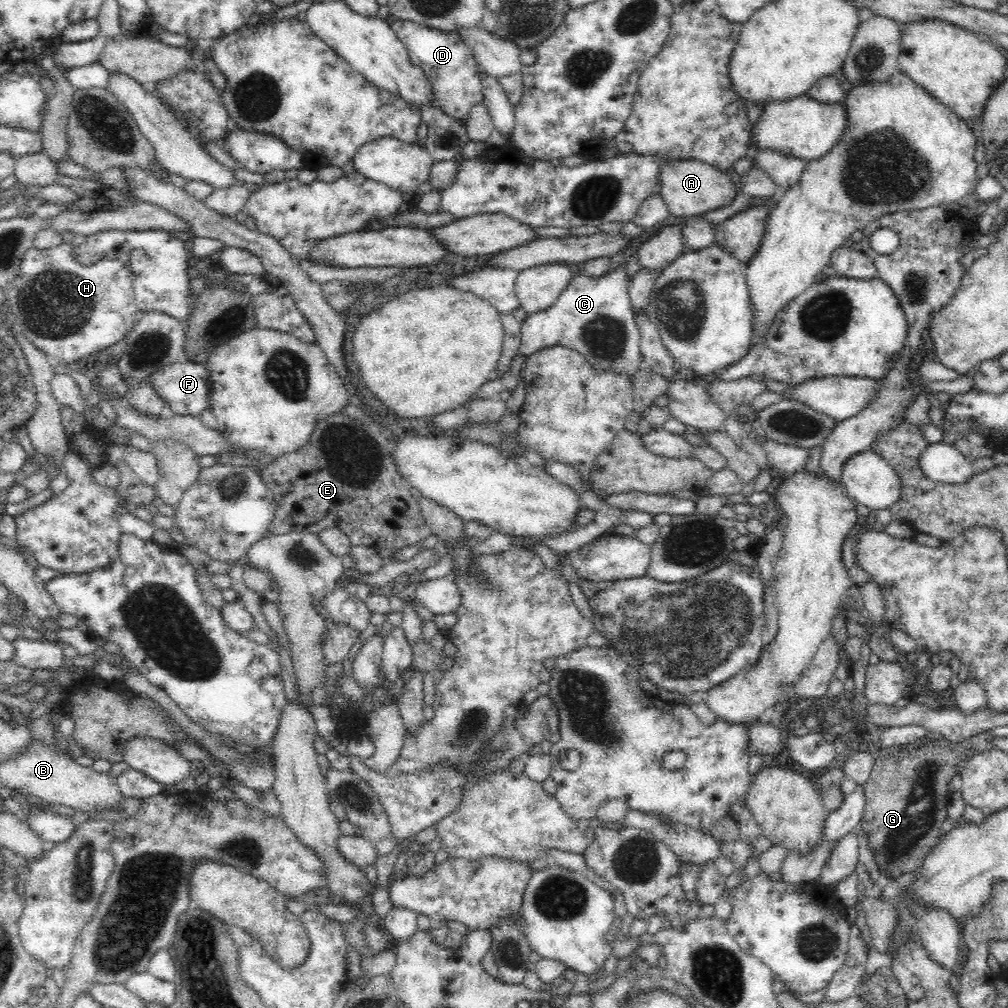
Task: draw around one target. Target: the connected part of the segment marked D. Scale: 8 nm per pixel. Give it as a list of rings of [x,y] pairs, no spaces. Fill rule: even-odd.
[[[397,19],[392,22],[391,27],[396,37],[406,45],[410,61],[426,73],[434,89],[434,97],[436,97],[436,105],[432,107],[463,122],[472,106],[483,102],[481,82],[486,73],[474,58],[469,47],[465,45],[462,37],[457,31],[442,31],[410,20]]]

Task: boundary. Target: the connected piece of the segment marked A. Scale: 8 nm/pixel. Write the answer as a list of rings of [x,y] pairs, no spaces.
[[[659,160],[659,182],[662,189],[658,192],[665,201],[670,215],[675,217],[698,217],[732,204],[739,188],[729,178],[726,171],[700,161]]]

